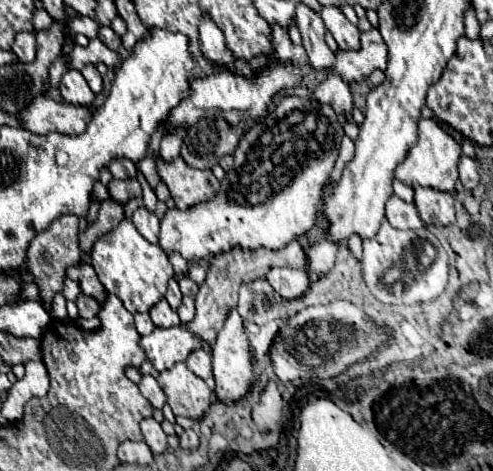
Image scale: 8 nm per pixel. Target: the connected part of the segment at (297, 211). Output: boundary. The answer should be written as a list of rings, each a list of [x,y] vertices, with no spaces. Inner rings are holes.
[[[284,97],[266,119],[260,119],[246,131],[234,153],[234,169],[228,171],[228,177],[222,181],[222,187],[214,201],[190,207],[186,211],[166,211],[160,223],[162,227],[158,247],[166,255],[180,253],[186,261],[210,259],[236,247],[244,251],[254,251],[260,247],[276,251],[286,247],[294,237],[304,235],[314,225],[316,207],[322,199],[322,185],[330,177],[330,171],[336,163],[342,137],[342,123],[330,105],[318,105],[316,101],[300,97]]]

